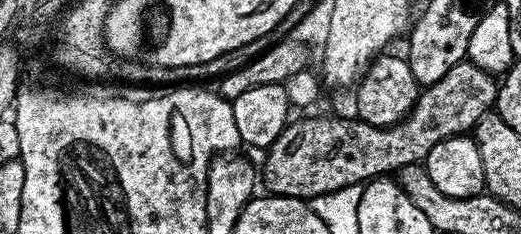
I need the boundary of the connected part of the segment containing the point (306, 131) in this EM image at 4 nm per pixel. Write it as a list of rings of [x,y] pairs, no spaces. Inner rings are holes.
[[[466,60],[455,64],[443,80],[424,87],[413,111],[394,126],[372,126],[352,117],[290,121],[264,155],[263,186],[273,196],[312,200],[320,194],[361,186],[374,178],[399,172],[405,166],[424,163],[435,144],[472,131],[477,121],[494,109],[498,85],[494,75]]]

